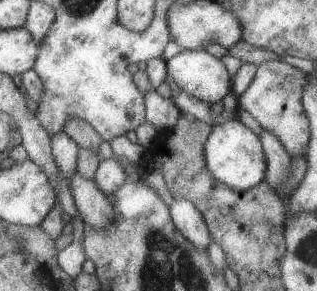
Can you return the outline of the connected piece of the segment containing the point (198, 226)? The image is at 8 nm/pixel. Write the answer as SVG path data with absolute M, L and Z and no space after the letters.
M173 197L168 212L176 230L184 238L195 247L206 250L212 239L197 208L189 200Z

